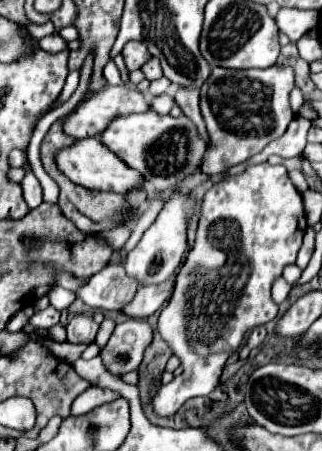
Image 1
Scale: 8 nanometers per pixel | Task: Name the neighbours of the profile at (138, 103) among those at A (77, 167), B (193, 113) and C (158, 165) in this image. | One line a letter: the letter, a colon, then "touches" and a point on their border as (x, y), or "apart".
A: touches (88, 137)
B: apart
C: touches (122, 116)

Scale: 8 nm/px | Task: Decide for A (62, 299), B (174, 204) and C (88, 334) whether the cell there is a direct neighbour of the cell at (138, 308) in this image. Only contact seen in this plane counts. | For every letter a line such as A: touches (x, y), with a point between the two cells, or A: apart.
A: apart
B: touches (156, 285)
C: apart

